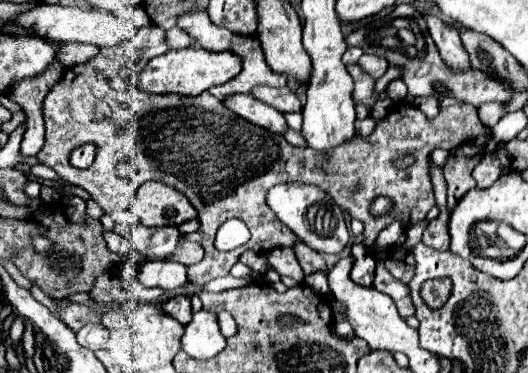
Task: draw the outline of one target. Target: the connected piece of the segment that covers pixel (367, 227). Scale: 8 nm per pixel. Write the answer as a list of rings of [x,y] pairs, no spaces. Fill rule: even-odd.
[[[152,24],[138,28],[134,38],[118,46],[100,48],[100,52],[92,60],[64,70],[62,80],[44,98],[42,112],[45,143],[36,155],[42,164],[54,168],[66,182],[84,188],[92,196],[92,200],[102,206],[104,212],[128,208],[138,186],[146,180],[164,182],[186,194],[192,206],[200,212],[198,218],[202,222],[200,230],[188,234],[186,240],[196,240],[206,252],[200,264],[186,266],[188,282],[198,286],[210,282],[212,278],[226,276],[238,262],[238,256],[246,250],[270,252],[272,248],[292,246],[296,242],[292,230],[288,230],[266,204],[266,194],[272,186],[284,182],[318,186],[320,190],[330,194],[334,202],[346,208],[352,218],[358,218],[364,224],[362,244],[376,258],[374,288],[392,296],[404,320],[414,316],[416,308],[412,304],[410,290],[384,268],[388,248],[378,248],[376,238],[386,226],[396,220],[402,222],[404,230],[416,226],[416,222],[422,222],[428,210],[436,204],[428,176],[428,158],[434,148],[450,151],[452,146],[474,140],[476,144],[484,142],[488,154],[494,152],[496,142],[492,140],[490,130],[480,122],[478,112],[472,106],[448,106],[440,110],[434,120],[428,120],[416,106],[394,106],[390,114],[378,122],[376,130],[370,136],[354,138],[340,144],[336,150],[332,150],[330,158],[324,160],[314,150],[308,150],[308,146],[292,146],[284,140],[282,134],[272,134],[236,114],[232,114],[230,122],[230,110],[226,110],[222,102],[210,92],[202,92],[194,98],[180,94],[152,96],[136,90],[130,78],[124,74],[122,66],[122,50],[132,50],[136,46],[146,48],[142,64],[146,64],[148,58],[160,56],[170,50],[166,32]],[[84,142],[96,144],[96,160],[88,170],[76,170],[70,166],[68,156],[76,146]],[[406,154],[414,156],[414,164],[402,170],[396,168],[394,160]],[[122,160],[134,164],[134,178],[124,180],[116,176],[116,164]],[[356,184],[360,186],[358,192],[350,192],[350,188],[346,188]],[[376,196],[386,196],[392,200],[394,208],[388,216],[370,216],[368,206],[370,200]],[[230,218],[240,218],[250,228],[252,238],[250,244],[244,244],[244,248],[220,252],[214,246],[214,236],[216,230]]]

